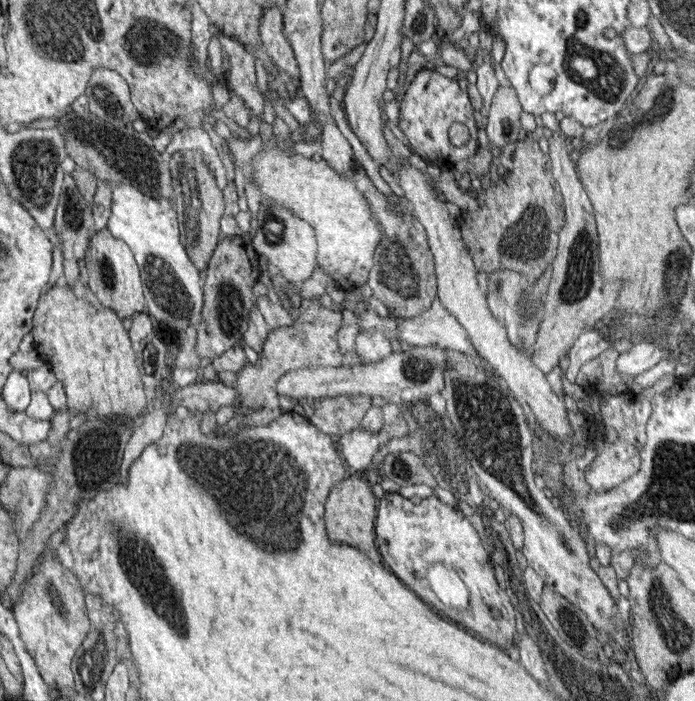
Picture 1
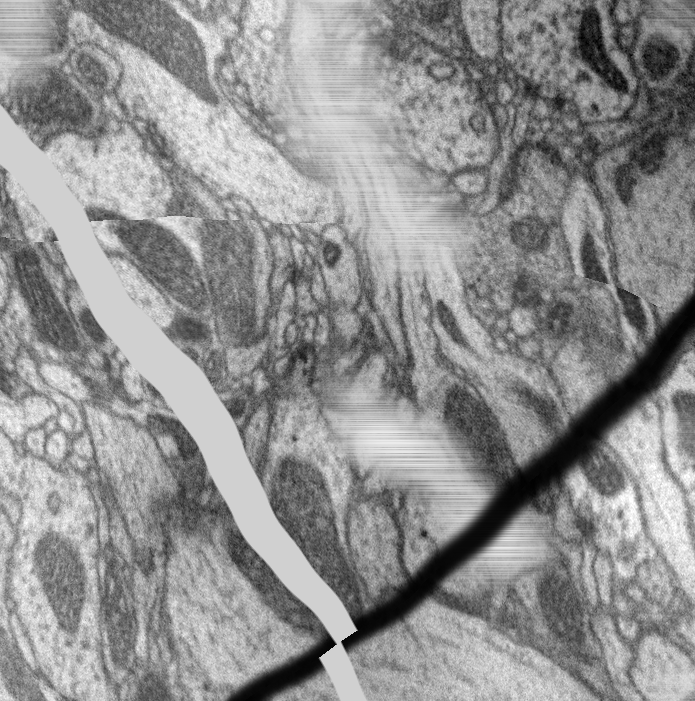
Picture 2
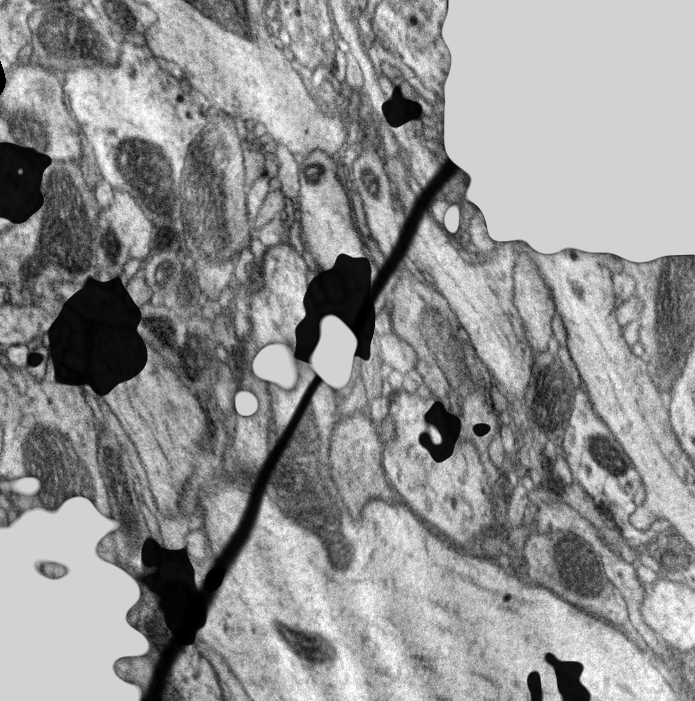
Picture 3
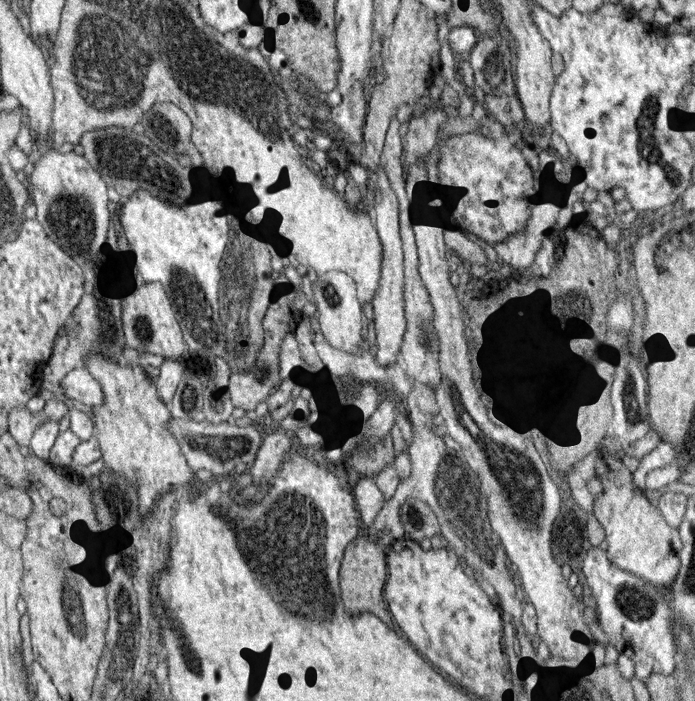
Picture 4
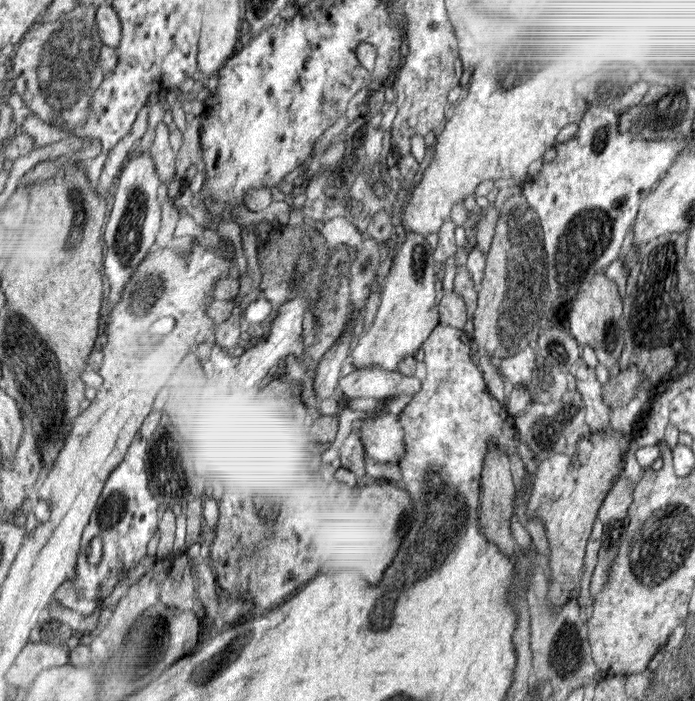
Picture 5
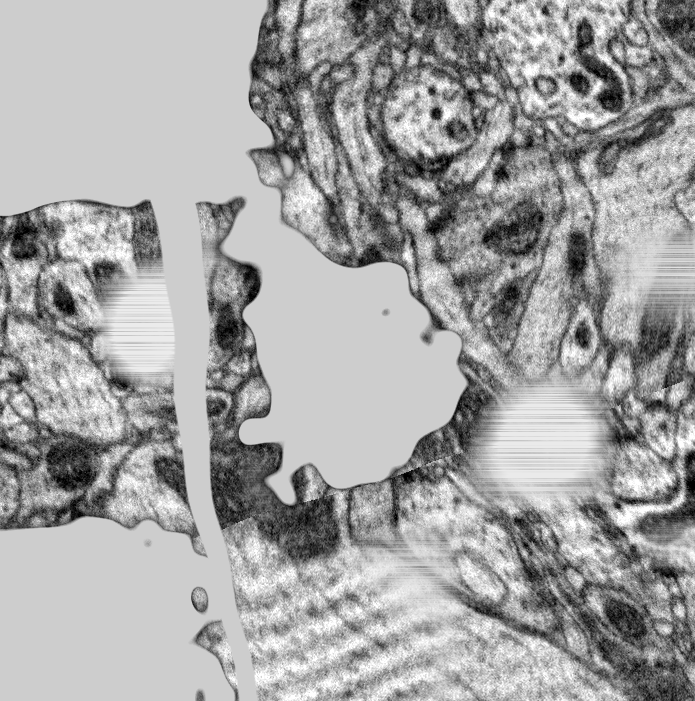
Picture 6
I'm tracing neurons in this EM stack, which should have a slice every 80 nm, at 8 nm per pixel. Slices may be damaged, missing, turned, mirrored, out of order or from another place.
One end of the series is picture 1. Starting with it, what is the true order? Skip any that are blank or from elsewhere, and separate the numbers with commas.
1, 6, 4, 2, 3, 5

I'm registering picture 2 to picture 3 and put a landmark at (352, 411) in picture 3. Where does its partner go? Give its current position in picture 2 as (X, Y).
(362, 500)

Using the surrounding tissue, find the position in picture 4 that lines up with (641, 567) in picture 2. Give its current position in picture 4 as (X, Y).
(657, 682)

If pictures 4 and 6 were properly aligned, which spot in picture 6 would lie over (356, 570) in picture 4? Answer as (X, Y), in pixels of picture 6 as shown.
(361, 506)

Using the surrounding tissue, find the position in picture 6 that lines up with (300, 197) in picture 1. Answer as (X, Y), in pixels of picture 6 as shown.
(290, 208)

